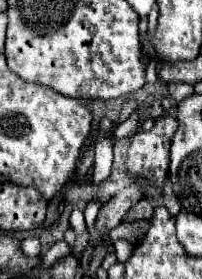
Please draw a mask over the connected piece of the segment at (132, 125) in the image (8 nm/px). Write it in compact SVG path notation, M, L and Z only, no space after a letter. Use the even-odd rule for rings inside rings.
M133 111L133 113L131 113L131 117L129 117L127 121L123 121L123 123L115 129L115 139L135 133L135 129L139 127L139 119L141 119L141 113L139 113L139 111Z

